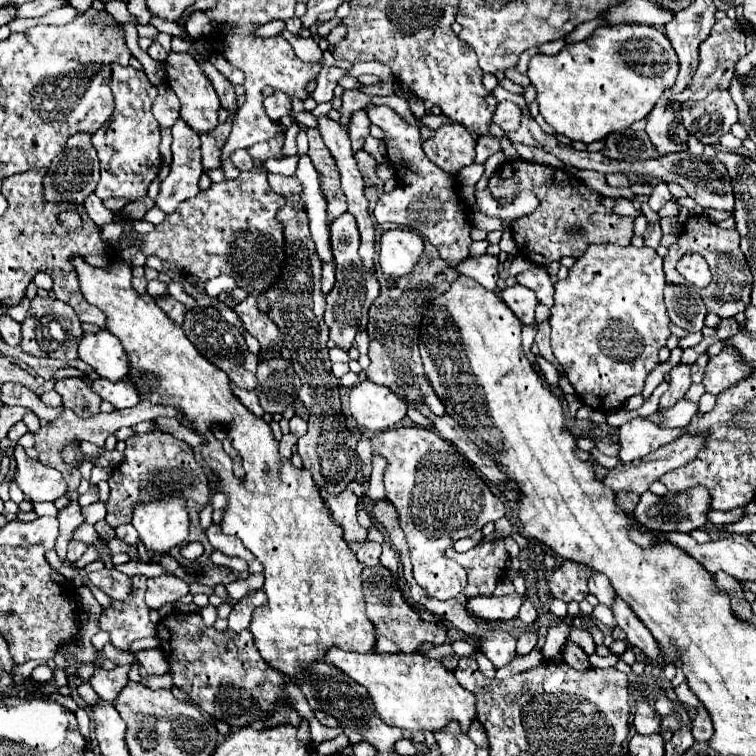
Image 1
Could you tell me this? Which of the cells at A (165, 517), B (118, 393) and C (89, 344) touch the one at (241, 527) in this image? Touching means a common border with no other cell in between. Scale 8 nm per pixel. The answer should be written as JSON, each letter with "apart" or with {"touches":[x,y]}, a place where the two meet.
{"A":"apart","B":{"touches":[135,387]},"C":{"touches":[122,348]}}

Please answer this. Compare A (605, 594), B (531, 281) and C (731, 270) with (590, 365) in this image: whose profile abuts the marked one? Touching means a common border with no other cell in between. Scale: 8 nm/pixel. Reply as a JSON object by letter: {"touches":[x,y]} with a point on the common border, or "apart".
{"A":"apart","B":{"touches":[553,295]},"C":{"touches":[663,270]}}

